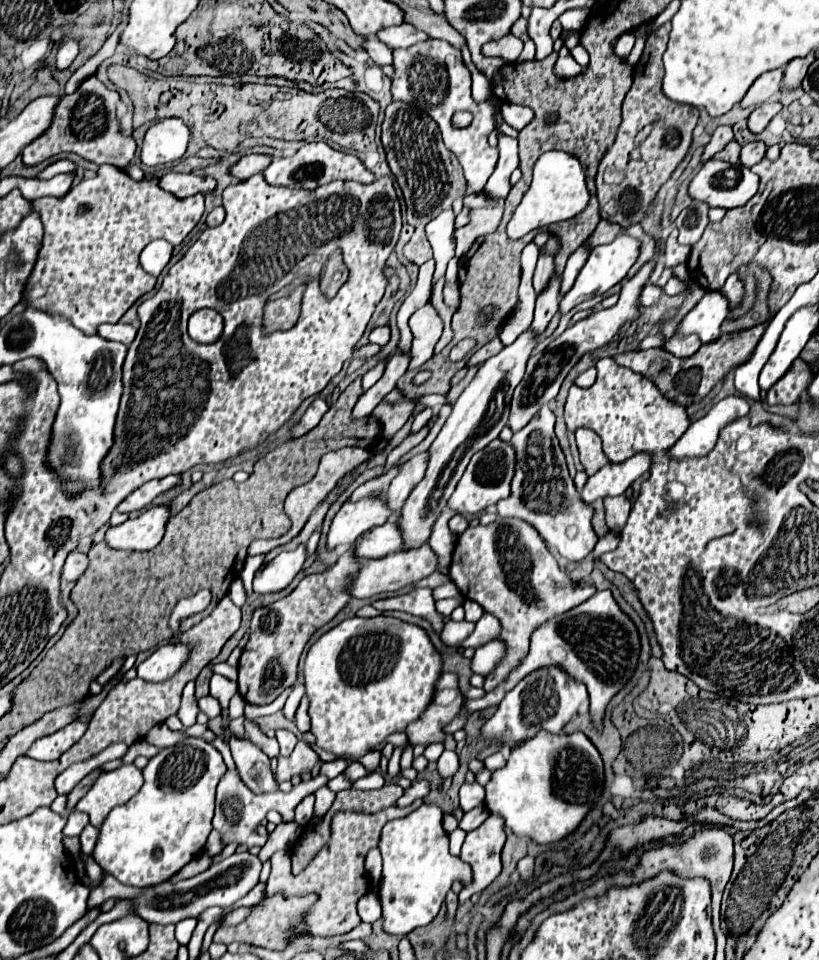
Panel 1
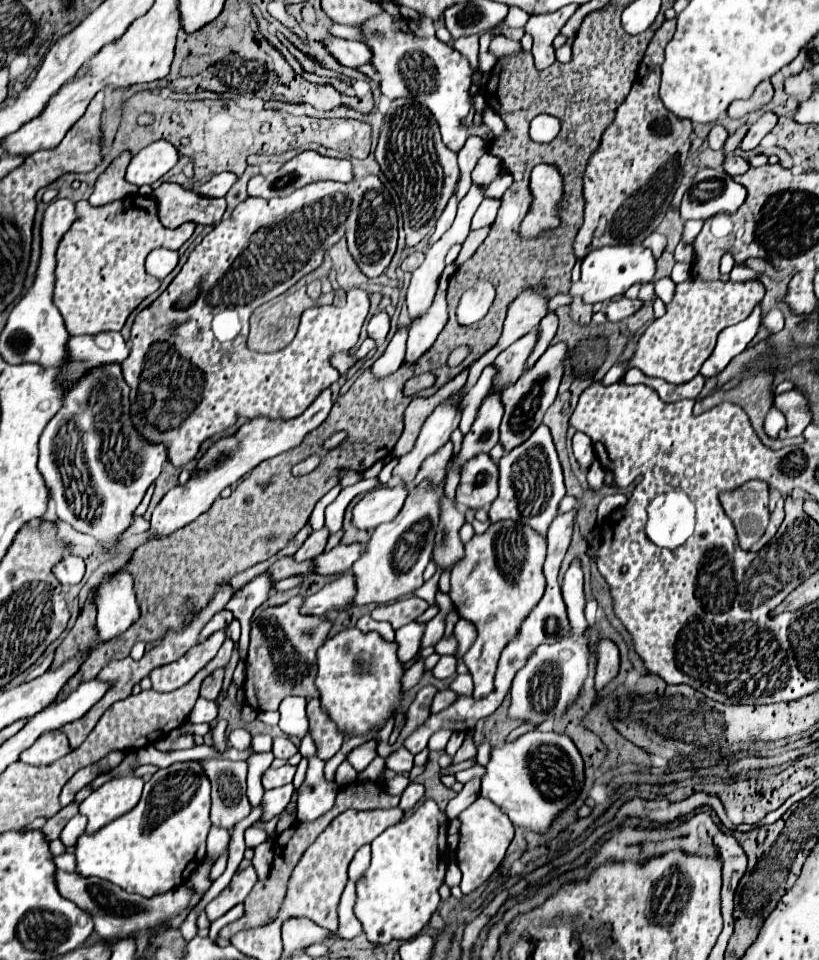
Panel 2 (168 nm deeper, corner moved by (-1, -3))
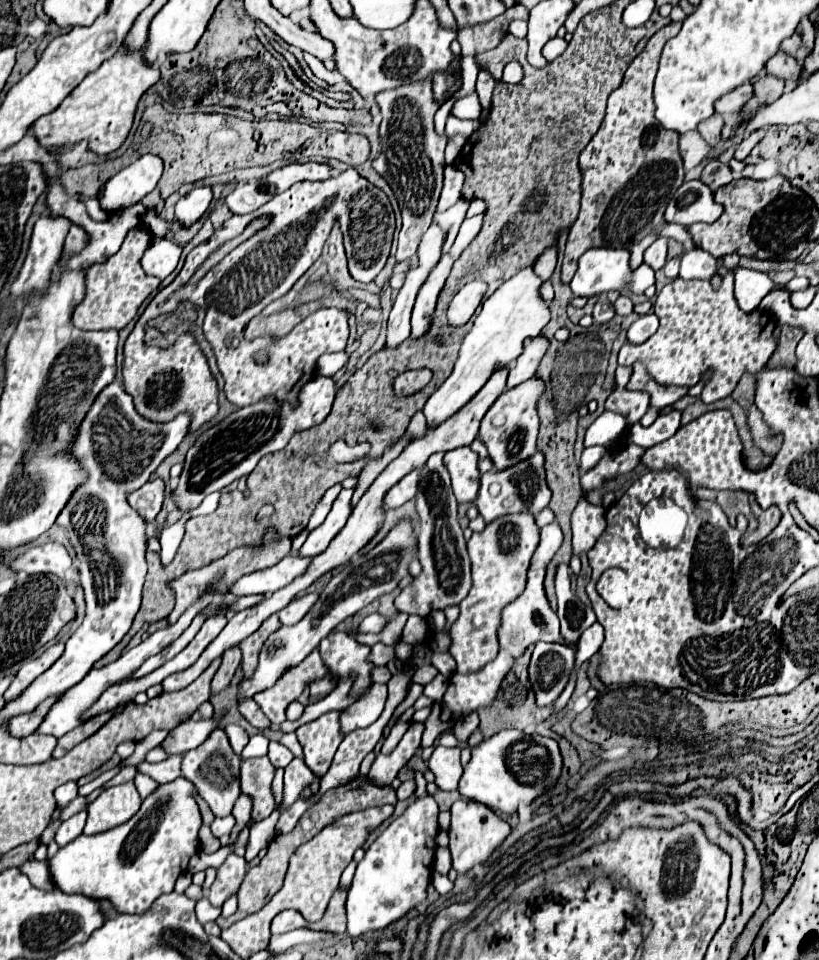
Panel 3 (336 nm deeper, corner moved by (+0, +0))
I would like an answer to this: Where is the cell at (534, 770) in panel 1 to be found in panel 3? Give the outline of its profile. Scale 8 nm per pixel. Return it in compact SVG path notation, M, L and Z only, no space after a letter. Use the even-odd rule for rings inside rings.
M509 729L485 739L473 749L471 761L459 781L459 793L467 799L489 805L505 815L517 813L521 805L531 805L539 795L555 787L563 771L559 745L551 737L529 737L523 731Z

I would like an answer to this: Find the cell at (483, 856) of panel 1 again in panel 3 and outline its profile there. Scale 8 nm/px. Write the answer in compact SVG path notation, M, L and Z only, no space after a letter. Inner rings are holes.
M459 799L451 807L451 827L449 827L449 849L453 855L453 869L459 875L465 875L475 865L485 863L493 851L507 839L511 827L503 821L493 809L473 799Z

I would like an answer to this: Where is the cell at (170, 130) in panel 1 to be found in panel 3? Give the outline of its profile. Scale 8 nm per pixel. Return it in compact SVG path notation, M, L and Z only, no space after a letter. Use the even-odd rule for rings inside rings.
M141 155L135 163L113 175L101 195L101 205L107 211L121 211L141 201L153 191L163 173L163 159L157 155Z

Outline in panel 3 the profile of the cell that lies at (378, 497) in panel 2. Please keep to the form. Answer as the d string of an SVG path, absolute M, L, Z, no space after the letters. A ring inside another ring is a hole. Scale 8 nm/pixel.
M411 471L409 475L405 475L397 485L393 485L385 499L383 499L383 505L389 507L389 509L397 509L401 507L405 501L413 499L415 497L415 489L417 489L417 481L419 481L419 471Z

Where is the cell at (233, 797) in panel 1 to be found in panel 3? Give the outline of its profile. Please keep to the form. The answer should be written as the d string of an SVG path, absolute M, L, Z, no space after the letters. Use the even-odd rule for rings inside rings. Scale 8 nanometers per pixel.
M219 727L219 729L211 731L211 735L207 737L207 741L203 741L203 745L199 745L199 749L193 749L193 751L189 751L183 757L181 775L189 777L189 781L195 783L199 795L211 807L211 811L215 813L215 817L225 817L225 815L229 815L233 811L233 805L235 805L235 801L241 795L239 765L241 765L239 755L231 749L227 733Z

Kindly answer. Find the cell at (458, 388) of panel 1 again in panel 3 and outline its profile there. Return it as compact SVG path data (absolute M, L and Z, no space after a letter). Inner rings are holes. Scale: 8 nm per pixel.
M459 447L447 451L445 465L451 473L453 493L459 503L473 503L479 493L479 467L477 453L471 447Z

